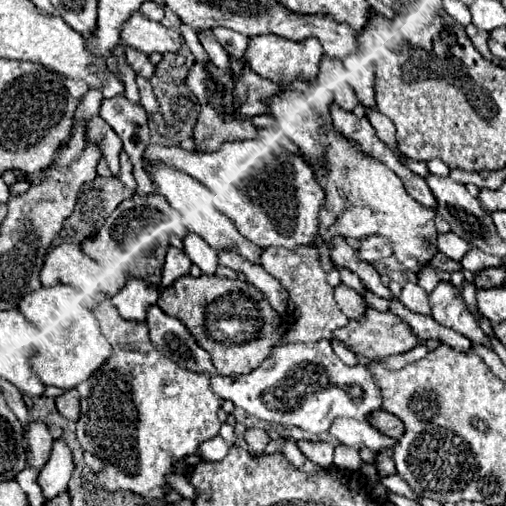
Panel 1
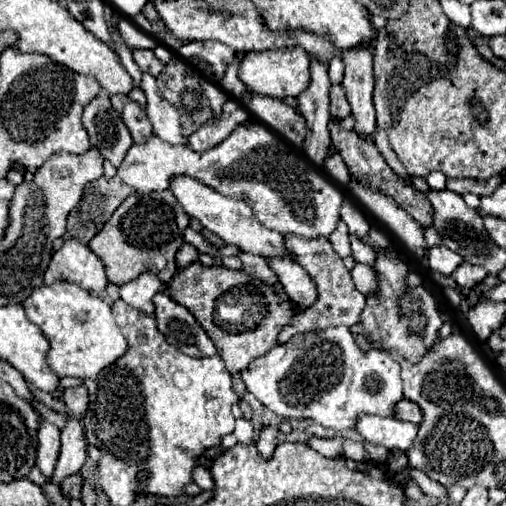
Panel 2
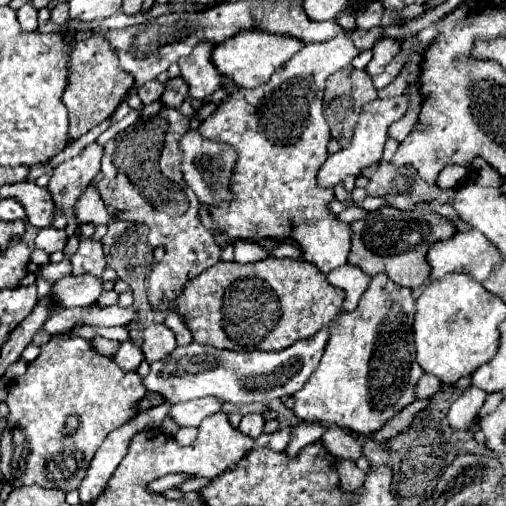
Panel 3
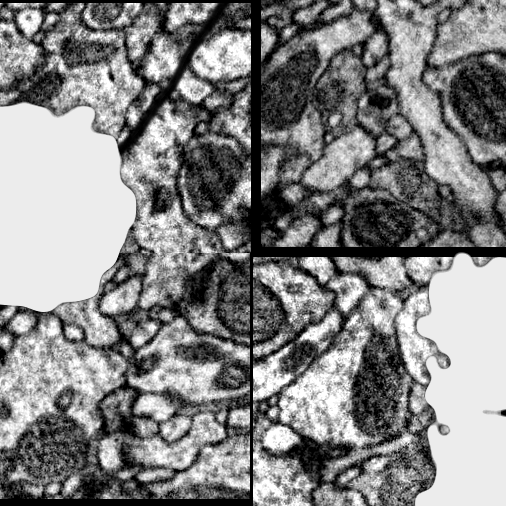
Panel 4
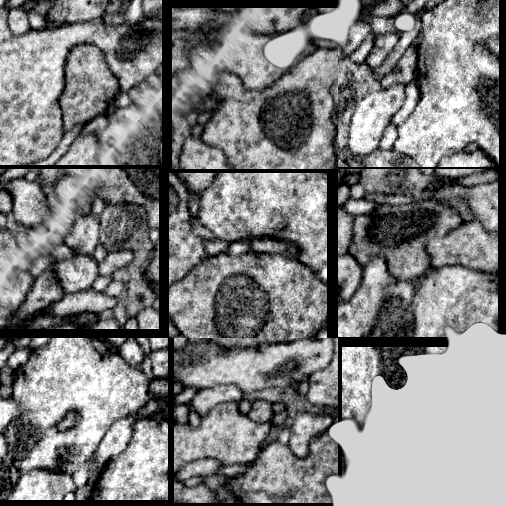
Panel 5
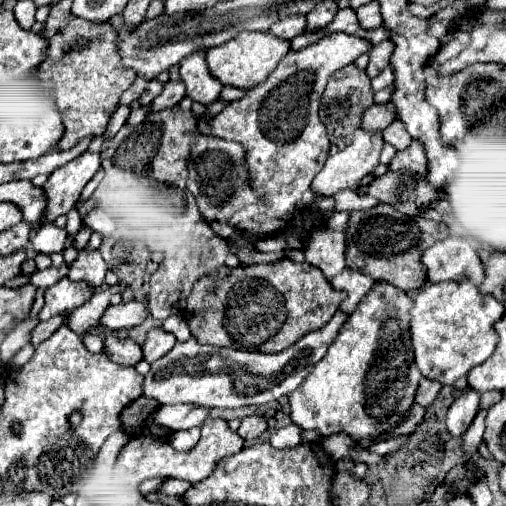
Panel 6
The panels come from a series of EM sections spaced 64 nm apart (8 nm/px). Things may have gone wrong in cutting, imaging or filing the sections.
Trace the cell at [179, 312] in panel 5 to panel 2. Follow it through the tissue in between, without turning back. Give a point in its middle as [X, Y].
[244, 318]

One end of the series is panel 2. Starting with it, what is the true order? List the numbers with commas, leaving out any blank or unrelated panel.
2, 1, 4, 6, 3, 5

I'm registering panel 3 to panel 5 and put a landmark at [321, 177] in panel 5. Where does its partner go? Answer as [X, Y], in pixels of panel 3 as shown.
[327, 178]

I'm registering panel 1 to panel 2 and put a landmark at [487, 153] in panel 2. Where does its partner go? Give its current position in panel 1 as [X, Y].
[491, 148]

